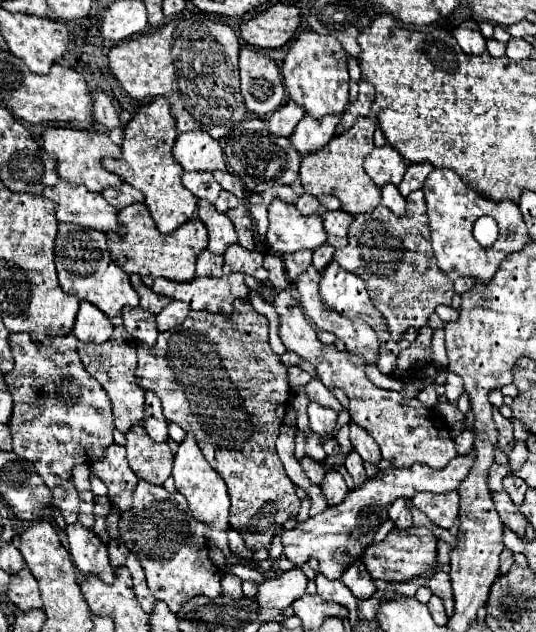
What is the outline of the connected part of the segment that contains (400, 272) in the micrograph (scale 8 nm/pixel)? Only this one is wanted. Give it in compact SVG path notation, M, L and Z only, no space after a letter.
M421 189L411 193L411 211L403 217L389 213L389 209L385 209L383 205L379 205L371 213L357 215L349 227L349 243L343 249L337 249L333 259L341 263L347 271L359 275L365 281L373 305L387 319L393 341L399 341L409 327L421 329L423 325L427 325L437 305L451 305L453 283L445 277L445 273L441 273L441 269L437 269L431 245L429 245L429 217L427 217L427 205Z

